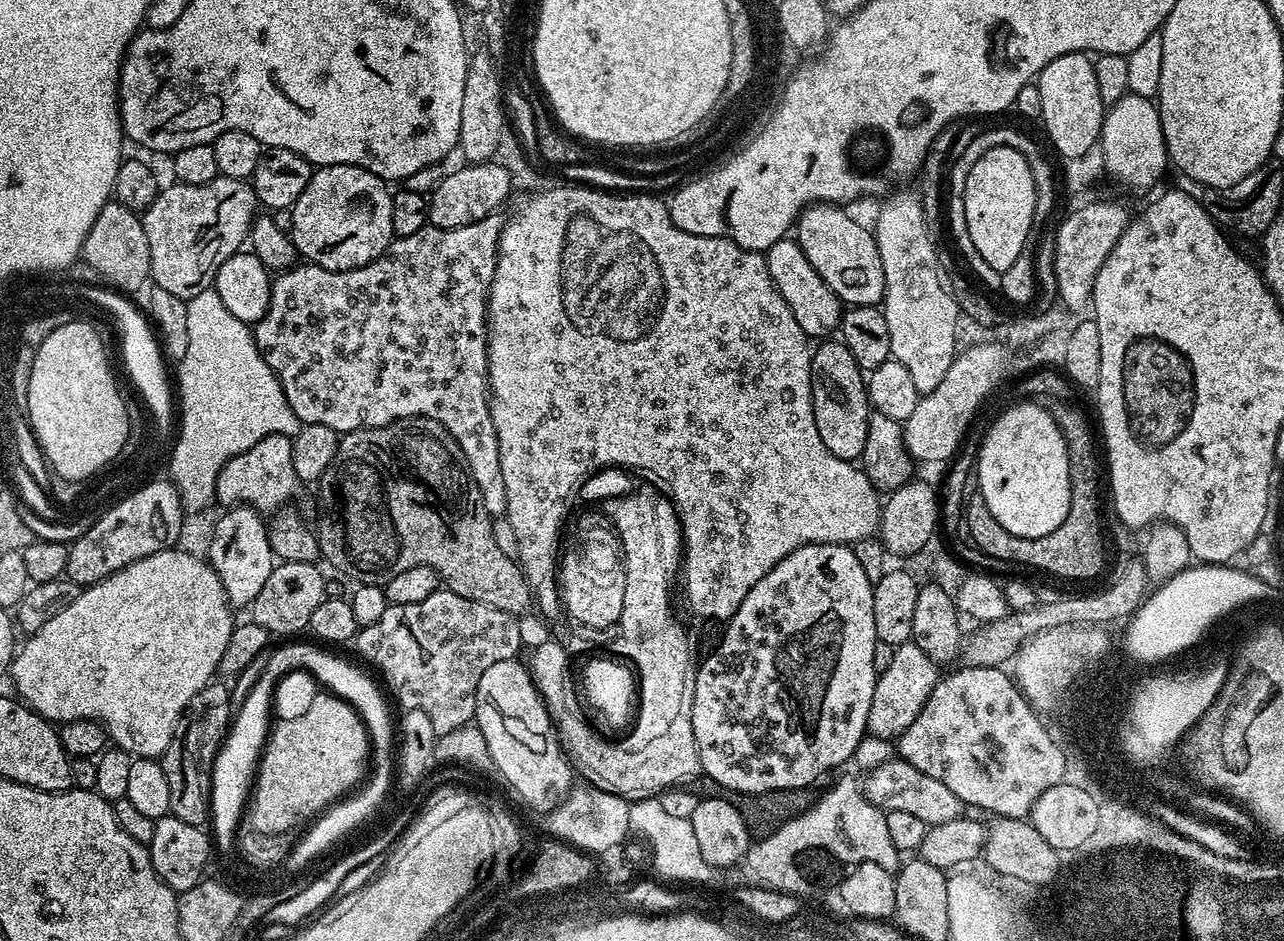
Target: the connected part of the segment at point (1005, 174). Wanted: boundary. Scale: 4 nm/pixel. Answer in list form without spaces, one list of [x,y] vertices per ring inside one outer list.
[[[1010,148],[988,150],[970,168],[964,198],[966,227],[977,257],[1003,274],[1029,247],[1028,235],[1036,220],[1036,183],[1026,158]]]

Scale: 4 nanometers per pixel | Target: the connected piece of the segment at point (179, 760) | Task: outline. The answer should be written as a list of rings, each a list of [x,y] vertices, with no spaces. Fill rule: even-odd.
[[[209,682],[190,702],[185,706],[184,712],[176,721],[176,729],[172,735],[170,746],[164,751],[162,763],[166,774],[166,783],[170,786],[170,806],[168,811],[171,816],[182,822],[190,822],[190,826],[204,828],[209,823],[212,810],[212,767],[216,765],[216,756],[220,752],[228,729],[234,719],[234,704],[228,697],[228,688],[224,684]]]

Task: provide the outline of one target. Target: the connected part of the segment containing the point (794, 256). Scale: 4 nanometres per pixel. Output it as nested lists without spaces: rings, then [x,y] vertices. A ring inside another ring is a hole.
[[[785,238],[774,242],[774,246],[770,246],[767,250],[766,259],[774,286],[782,294],[786,306],[790,306],[790,314],[798,318],[798,326],[802,326],[808,337],[824,338],[827,337],[824,336],[827,332],[832,332],[835,328],[837,331],[841,327],[842,301],[819,276],[795,239]]]

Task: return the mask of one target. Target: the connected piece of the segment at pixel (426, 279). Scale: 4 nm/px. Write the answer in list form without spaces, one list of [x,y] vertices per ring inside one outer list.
[[[493,214],[486,217],[484,220],[479,220],[477,224],[471,224],[470,226],[458,226],[457,228],[433,228],[431,226],[426,226],[422,230],[418,230],[418,234],[395,237],[392,243],[388,245],[388,249],[386,249],[386,251],[384,251],[383,254],[381,254],[381,256],[378,257],[374,262],[370,262],[366,266],[355,268],[354,270],[346,270],[345,272],[327,272],[325,268],[320,268],[316,264],[310,264],[307,262],[297,263],[295,266],[279,273],[279,275],[277,275],[275,279],[272,280],[272,293],[270,294],[268,309],[266,310],[266,314],[262,317],[262,319],[259,320],[259,322],[254,326],[254,335],[256,338],[256,345],[262,354],[262,358],[267,362],[267,364],[270,366],[270,370],[278,378],[278,382],[282,386],[282,390],[288,399],[290,410],[294,410],[294,414],[300,420],[301,425],[321,424],[322,426],[330,426],[338,434],[343,434],[346,432],[353,432],[359,428],[386,428],[395,425],[396,421],[398,420],[411,420],[414,416],[425,416],[427,420],[433,420],[441,429],[445,428],[445,430],[448,431],[454,439],[456,439],[456,444],[458,447],[460,447],[460,449],[458,449],[459,455],[462,457],[463,463],[467,467],[471,483],[475,485],[475,487],[478,489],[479,495],[482,497],[483,507],[487,509],[487,511],[491,513],[493,517],[495,517],[494,515],[503,517],[506,513],[506,494],[504,487],[502,486],[502,470],[500,469],[500,455],[498,454],[496,431],[494,430],[492,419],[488,413],[490,396],[486,391],[486,377],[488,374],[488,350],[486,347],[486,332],[483,327],[464,328],[464,323],[467,322],[468,315],[470,315],[472,312],[472,303],[474,303],[475,300],[479,298],[479,296],[481,299],[481,297],[485,295],[486,278],[492,277],[494,270],[496,269],[496,253],[500,246],[500,230],[502,227],[501,220],[499,221],[497,218],[498,216]]]

